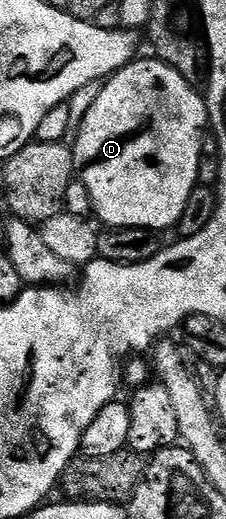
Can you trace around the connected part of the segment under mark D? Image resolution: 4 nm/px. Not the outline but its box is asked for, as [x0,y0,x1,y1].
[72,57,210,233]

